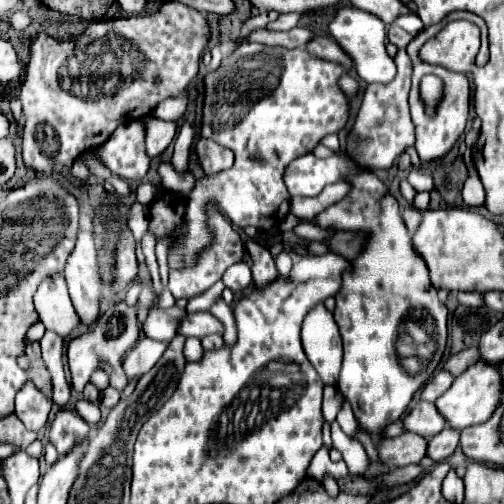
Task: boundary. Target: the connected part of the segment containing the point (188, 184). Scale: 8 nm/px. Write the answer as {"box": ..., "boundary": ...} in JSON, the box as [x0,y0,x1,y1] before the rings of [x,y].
{"box":[158,162,196,196],"boundary":[[[160,162],[158,164],[158,174],[162,178],[162,186],[172,190],[174,194],[178,196],[188,196],[196,184],[196,178],[190,170],[184,170],[184,172],[178,172],[172,162]]]}

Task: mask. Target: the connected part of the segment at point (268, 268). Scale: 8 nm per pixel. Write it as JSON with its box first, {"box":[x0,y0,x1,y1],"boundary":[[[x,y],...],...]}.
{"box":[246,240,278,286],"boundary":[[[248,240],[246,242],[246,252],[252,258],[254,286],[264,286],[264,284],[272,282],[278,276],[278,270],[274,266],[274,260],[272,260],[268,248],[264,248],[262,244],[258,244],[256,240]]]}

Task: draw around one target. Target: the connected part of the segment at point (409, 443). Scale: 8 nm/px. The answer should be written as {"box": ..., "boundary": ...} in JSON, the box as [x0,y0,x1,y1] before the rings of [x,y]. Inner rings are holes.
{"box":[378,432,426,470],"boundary":[[[406,432],[398,438],[384,438],[378,442],[378,458],[388,470],[402,468],[408,464],[418,464],[424,458],[426,440],[422,436],[414,436]]]}

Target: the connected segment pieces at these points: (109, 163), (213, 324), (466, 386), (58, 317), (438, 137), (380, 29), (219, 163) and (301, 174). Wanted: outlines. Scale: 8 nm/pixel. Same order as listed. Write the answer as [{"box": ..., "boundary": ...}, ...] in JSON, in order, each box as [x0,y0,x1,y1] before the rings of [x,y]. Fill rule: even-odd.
[{"box":[96,120,150,178],"boundary":[[[134,120],[116,128],[106,144],[96,150],[96,160],[120,178],[142,178],[150,164],[150,158],[144,152],[144,126]]]},{"box":[178,312,222,338],"boundary":[[[194,312],[194,314],[186,314],[186,318],[182,320],[178,334],[182,336],[196,336],[202,338],[206,334],[212,332],[220,332],[222,334],[222,324],[208,312]]]},{"box":[434,360,500,430],"boundary":[[[480,360],[472,364],[472,368],[464,370],[434,404],[452,430],[464,430],[468,426],[488,420],[498,402],[500,402],[500,374],[496,374],[496,364],[484,364]]]},{"box":[34,272,78,336],"boundary":[[[62,272],[46,276],[34,292],[34,306],[46,330],[68,336],[78,324],[78,314],[72,306],[68,286]]]},{"box":[406,39,470,162],"boundary":[[[420,39],[420,44],[416,46],[408,46],[406,52],[408,56],[412,58],[412,64],[414,64],[414,74],[412,74],[412,90],[410,90],[410,112],[412,112],[412,122],[416,126],[416,150],[418,150],[418,156],[422,158],[422,162],[430,162],[430,160],[438,160],[442,158],[452,146],[454,142],[458,140],[458,136],[464,132],[466,128],[466,122],[468,122],[468,112],[470,112],[470,82],[464,74],[456,74],[456,72],[450,72],[442,66],[434,66],[434,64],[428,64],[428,62],[422,62],[418,58],[418,48],[429,39]],[[426,74],[434,74],[438,78],[442,78],[442,84],[444,84],[444,92],[442,92],[442,100],[438,102],[436,106],[436,112],[430,116],[426,114],[424,110],[424,104],[420,100],[420,80],[422,76]]]},{"box":[330,8,396,82],"boundary":[[[342,8],[330,22],[330,34],[352,58],[356,72],[364,82],[390,82],[396,76],[396,64],[386,52],[386,26],[376,16],[370,16],[356,8]]]},{"box":[194,140,234,176],"boundary":[[[198,140],[194,144],[194,152],[198,156],[198,164],[206,176],[216,176],[222,170],[232,168],[234,154],[228,148],[222,148],[214,140]]]},{"box":[284,154,356,196],"boundary":[[[304,154],[286,168],[284,180],[290,196],[318,196],[326,184],[338,182],[344,172],[356,172],[344,156],[316,158],[314,154]]]}]

